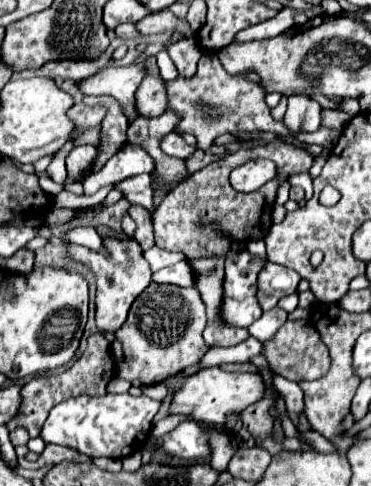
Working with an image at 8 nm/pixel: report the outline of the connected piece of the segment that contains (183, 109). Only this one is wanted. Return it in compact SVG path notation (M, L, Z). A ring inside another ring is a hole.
M201 57L197 75L193 79L185 79L179 75L175 81L169 81L167 83L169 105L171 105L171 109L183 113L183 119L177 125L177 129L191 133L197 139L199 149L209 149L213 145L213 141L217 137L221 137L223 133L237 133L237 131L247 131L247 133L271 131L271 133L277 133L283 137L297 135L297 141L309 143L309 145L313 145L313 143L321 145L321 147L333 147L335 145L335 141L341 135L337 129L329 129L329 127L321 125L313 133L291 133L283 121L275 121L271 117L267 103L265 103L265 89L261 85L249 81L247 73L249 71L229 75L217 57ZM199 105L209 105L211 117L209 115L205 117L203 113L199 113L197 111Z

